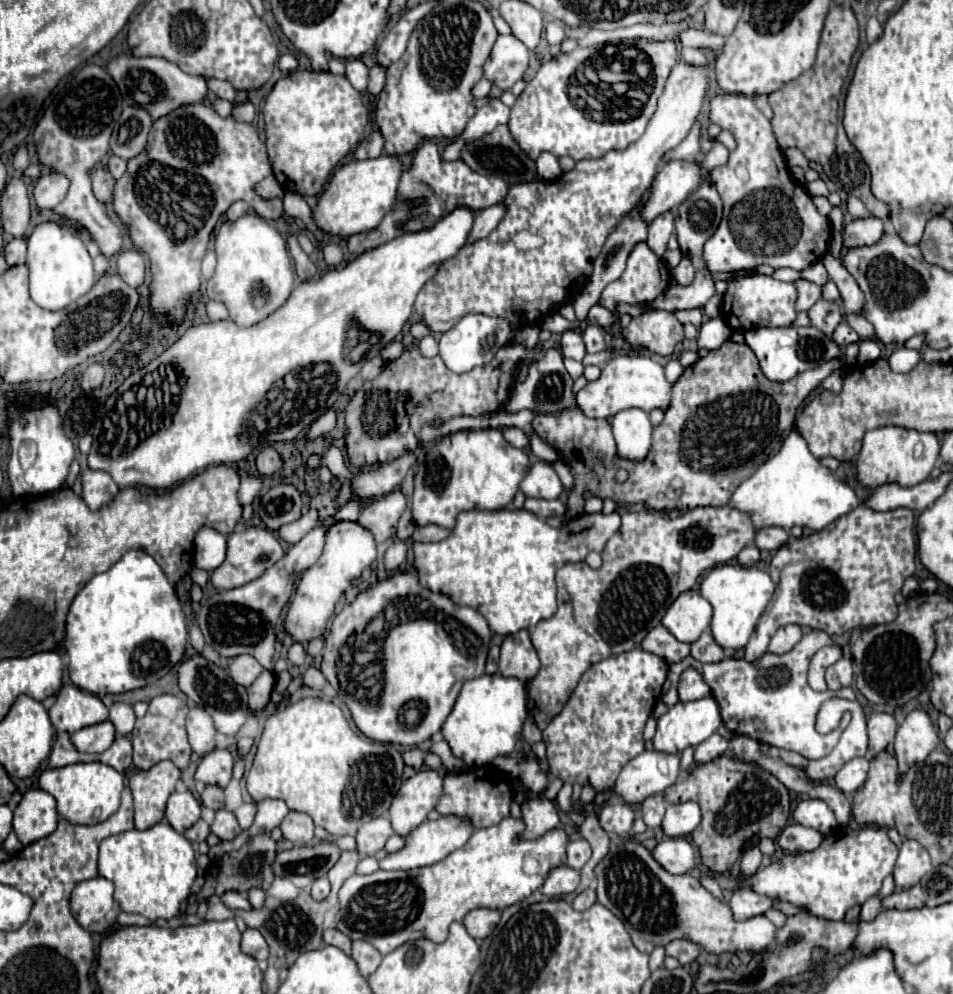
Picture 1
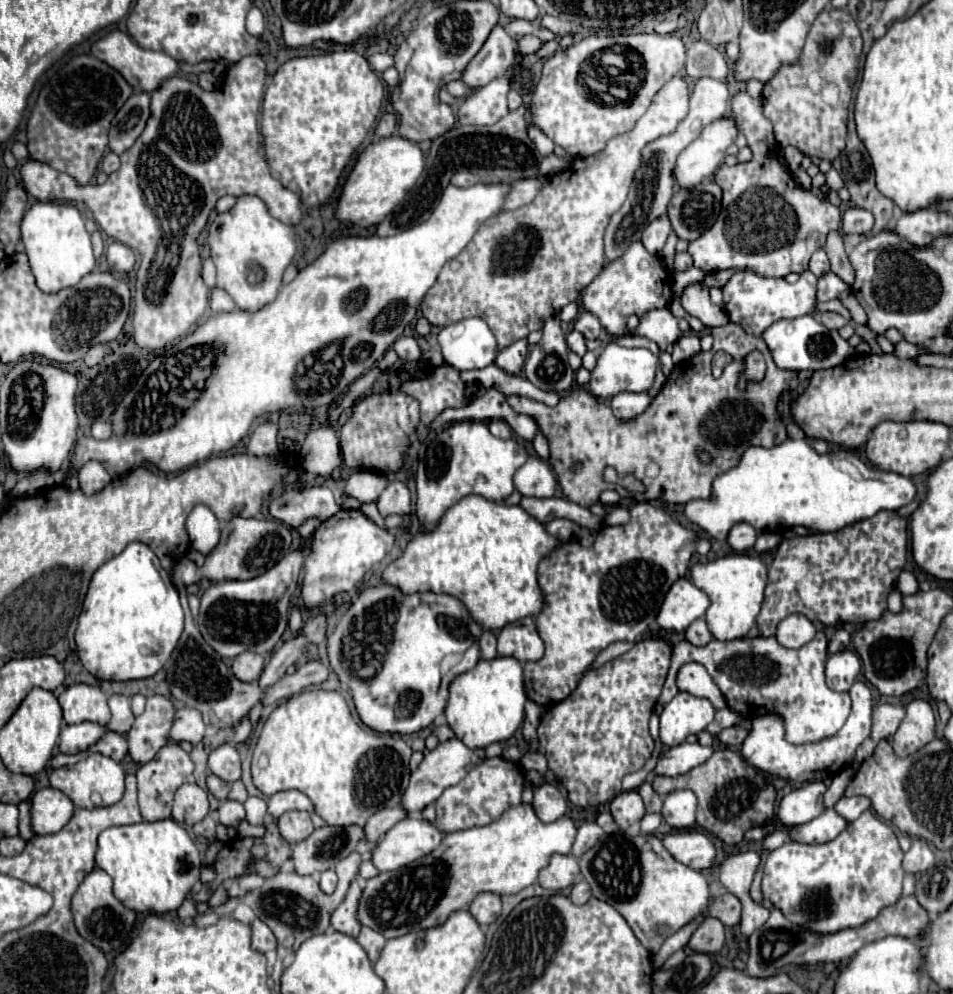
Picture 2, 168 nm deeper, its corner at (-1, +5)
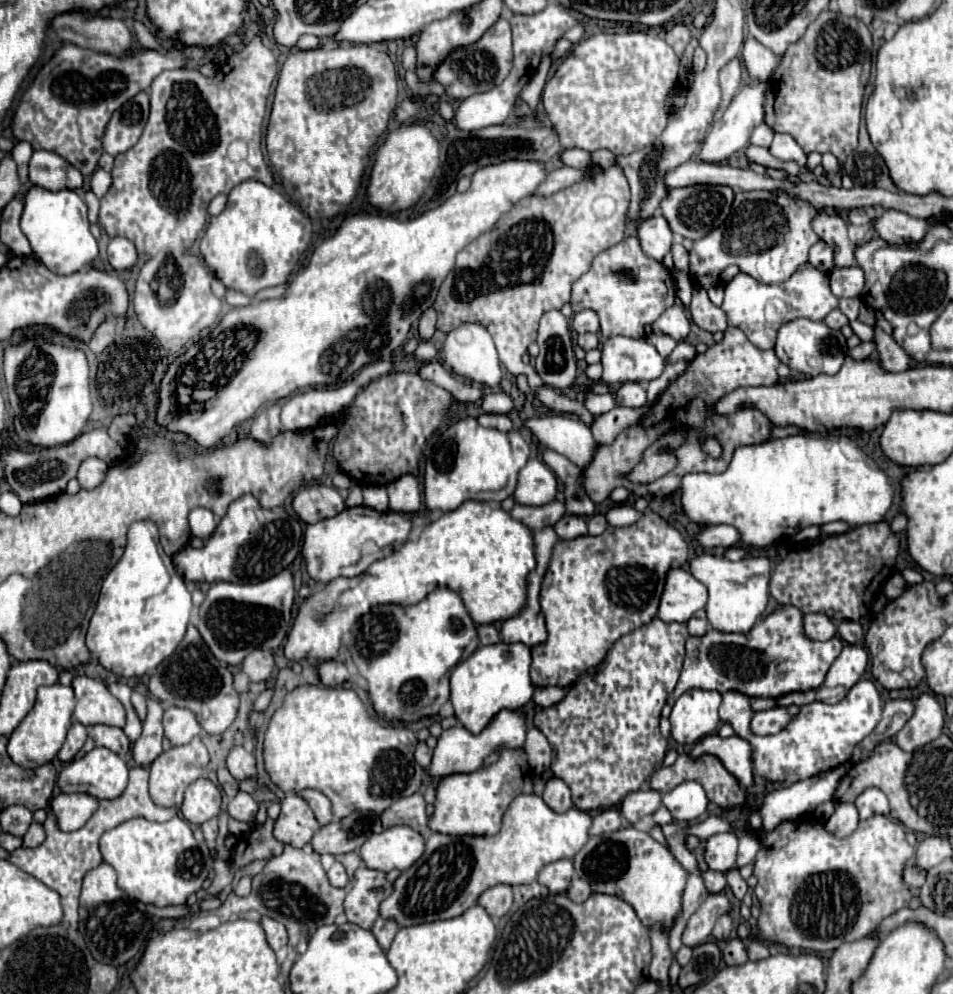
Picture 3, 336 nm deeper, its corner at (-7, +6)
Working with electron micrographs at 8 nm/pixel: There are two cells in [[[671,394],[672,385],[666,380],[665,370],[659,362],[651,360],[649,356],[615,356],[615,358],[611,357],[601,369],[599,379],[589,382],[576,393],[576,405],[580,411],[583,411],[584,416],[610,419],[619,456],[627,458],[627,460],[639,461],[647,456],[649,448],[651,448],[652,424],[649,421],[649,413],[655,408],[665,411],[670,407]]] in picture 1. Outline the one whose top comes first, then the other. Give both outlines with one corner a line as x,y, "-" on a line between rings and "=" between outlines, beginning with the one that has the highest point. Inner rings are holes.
615,356
601,369
599,379
589,382
576,393
576,405
584,416
596,419
612,419
619,411
641,408
650,413
657,408
670,407
672,385
666,380
665,370
649,356
=
627,408
612,417
612,433
617,452
631,461
643,460
651,448
652,424
649,413
641,408

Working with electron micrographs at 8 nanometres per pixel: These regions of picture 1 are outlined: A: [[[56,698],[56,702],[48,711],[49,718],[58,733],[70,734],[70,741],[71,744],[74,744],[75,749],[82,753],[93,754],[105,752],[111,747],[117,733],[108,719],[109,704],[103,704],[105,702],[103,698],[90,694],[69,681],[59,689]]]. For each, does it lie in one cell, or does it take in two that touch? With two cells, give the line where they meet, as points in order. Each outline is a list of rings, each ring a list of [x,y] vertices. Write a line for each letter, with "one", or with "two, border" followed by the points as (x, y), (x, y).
A: two, border (107, 720), (81, 727), (70, 734)

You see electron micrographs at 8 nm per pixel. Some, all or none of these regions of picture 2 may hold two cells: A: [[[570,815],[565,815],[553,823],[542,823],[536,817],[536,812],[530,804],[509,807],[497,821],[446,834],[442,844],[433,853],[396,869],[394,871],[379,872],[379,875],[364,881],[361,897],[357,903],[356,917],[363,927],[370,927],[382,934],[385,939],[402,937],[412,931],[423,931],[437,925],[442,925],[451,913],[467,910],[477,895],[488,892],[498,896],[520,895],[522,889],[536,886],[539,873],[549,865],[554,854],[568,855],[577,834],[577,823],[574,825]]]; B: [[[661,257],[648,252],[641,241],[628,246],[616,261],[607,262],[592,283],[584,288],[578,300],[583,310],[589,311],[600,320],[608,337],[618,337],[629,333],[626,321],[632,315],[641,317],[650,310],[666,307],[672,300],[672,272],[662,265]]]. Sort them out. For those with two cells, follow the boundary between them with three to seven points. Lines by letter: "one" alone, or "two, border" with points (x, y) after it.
A: one
B: one

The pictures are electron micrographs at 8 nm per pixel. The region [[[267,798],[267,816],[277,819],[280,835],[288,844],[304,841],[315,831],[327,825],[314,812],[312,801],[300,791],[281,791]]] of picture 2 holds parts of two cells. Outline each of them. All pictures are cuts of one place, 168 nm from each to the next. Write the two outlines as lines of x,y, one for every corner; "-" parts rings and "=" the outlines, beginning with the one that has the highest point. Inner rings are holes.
281,791
267,798
267,816
278,820
283,813
292,810
308,811
311,814
315,828
322,828
327,825
324,820
314,812
312,801
300,791
=
287,811
277,821
280,835
291,845
304,841
315,831
311,814
308,811

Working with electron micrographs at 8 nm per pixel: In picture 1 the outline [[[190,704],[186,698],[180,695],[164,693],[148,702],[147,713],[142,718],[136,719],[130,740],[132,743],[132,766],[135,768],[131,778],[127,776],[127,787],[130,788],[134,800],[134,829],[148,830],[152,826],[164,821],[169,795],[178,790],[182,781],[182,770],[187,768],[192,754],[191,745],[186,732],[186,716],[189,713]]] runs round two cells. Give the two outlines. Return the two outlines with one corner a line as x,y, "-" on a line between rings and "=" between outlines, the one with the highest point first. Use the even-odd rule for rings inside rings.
164,693
148,702
147,713
136,719
129,736
132,743
132,766
135,770
149,770
161,760
171,760
181,771
187,768
192,754
186,732
186,716
189,710
189,702
180,695
=
161,760
149,770
133,770
133,772
135,774
131,778
127,776
127,787
130,788
134,800
134,829
148,830
165,820
163,814
169,795
178,790
175,784
177,782
178,785
181,784
182,771
176,768
176,764
171,760

